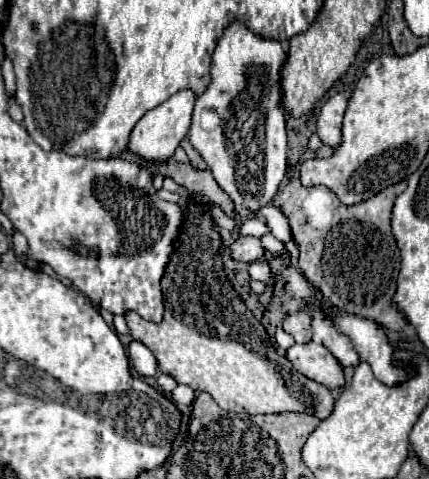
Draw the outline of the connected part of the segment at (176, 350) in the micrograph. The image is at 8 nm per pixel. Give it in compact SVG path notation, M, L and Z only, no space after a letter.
M191 204L185 208L185 230L181 242L161 280L165 294L165 318L161 324L143 322L139 314L125 314L131 336L143 342L157 358L159 370L173 376L179 384L209 392L227 412L243 414L285 414L305 412L325 420L331 410L331 390L303 376L303 402L287 388L283 376L291 362L275 352L261 322L247 310L233 286L227 282L221 262L221 236L209 214L209 206Z

